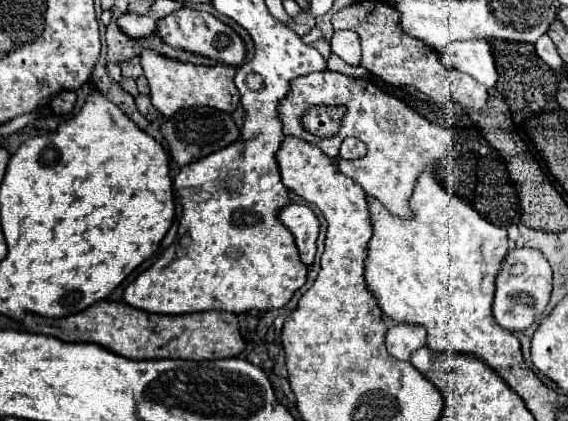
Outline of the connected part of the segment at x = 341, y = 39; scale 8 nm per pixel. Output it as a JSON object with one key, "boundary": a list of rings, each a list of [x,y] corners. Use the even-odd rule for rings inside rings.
{"boundary":[[[335,31],[333,39],[331,39],[331,51],[353,67],[361,65],[359,37],[353,31]]]}

